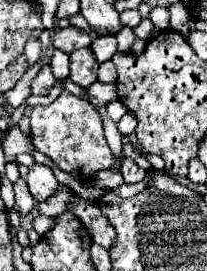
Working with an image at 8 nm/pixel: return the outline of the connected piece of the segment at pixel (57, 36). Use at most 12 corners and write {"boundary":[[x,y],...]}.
{"boundary":[[76,26],[52,34],[54,48],[70,54],[90,46],[88,32]]}

